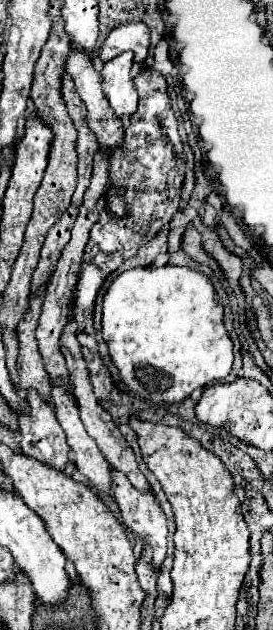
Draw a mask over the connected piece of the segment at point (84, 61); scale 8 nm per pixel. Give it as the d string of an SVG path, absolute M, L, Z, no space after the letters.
M71 50L65 62L65 72L73 78L75 88L87 106L87 122L97 134L97 142L107 148L121 146L123 124L113 114L113 108L101 90L101 72L93 66L93 60L85 58L81 50Z

